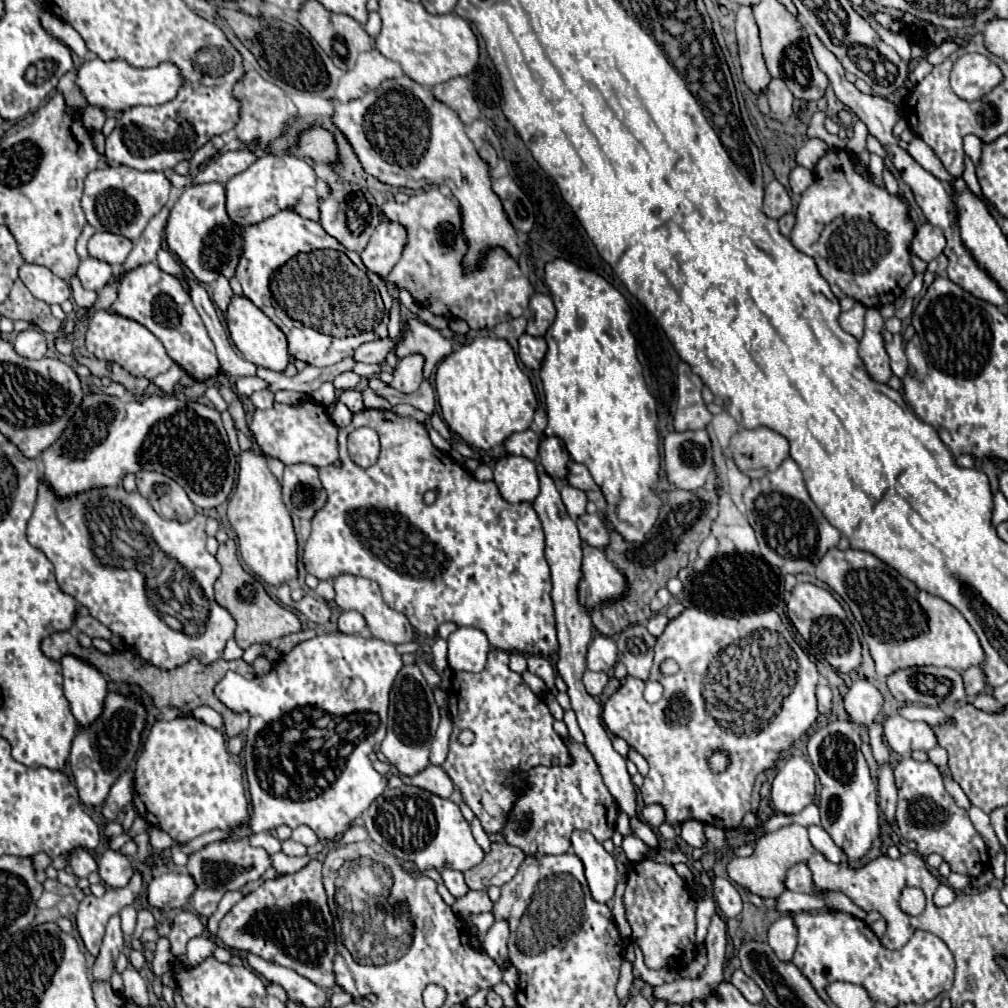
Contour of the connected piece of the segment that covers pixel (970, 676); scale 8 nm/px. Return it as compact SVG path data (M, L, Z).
M968 668L962 672L964 676L964 686L966 686L966 694L968 696L978 696L980 692L986 692L988 690L988 684L986 684L986 674L982 668Z

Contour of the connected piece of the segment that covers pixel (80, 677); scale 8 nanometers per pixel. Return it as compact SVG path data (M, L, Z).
M74 656L62 658L62 674L64 694L70 702L76 722L82 728L94 724L104 712L104 700L108 694L106 678L96 668L76 660Z

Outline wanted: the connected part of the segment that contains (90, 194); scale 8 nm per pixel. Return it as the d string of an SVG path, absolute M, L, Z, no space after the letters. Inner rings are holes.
M108 166L104 170L92 170L84 180L82 210L90 226L98 232L122 234L130 240L140 238L148 220L160 212L168 202L172 184L162 172L140 172L128 166Z

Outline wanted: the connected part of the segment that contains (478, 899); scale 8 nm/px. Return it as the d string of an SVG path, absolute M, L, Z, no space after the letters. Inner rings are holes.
M468 890L462 898L456 898L452 910L456 916L468 920L472 914L482 914L482 912L492 912L492 900L484 890Z

